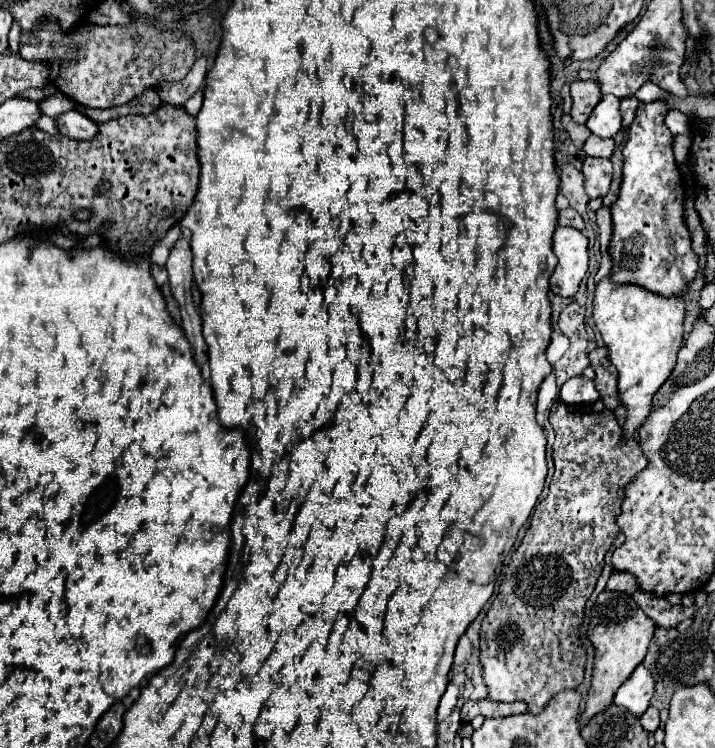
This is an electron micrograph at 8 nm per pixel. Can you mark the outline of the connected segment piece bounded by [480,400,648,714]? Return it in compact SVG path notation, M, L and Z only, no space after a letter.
M600 400L584 406L556 402L550 408L548 420L556 432L552 446L556 472L550 482L550 492L534 508L522 544L512 554L498 596L480 628L480 664L484 668L482 678L488 686L488 696L498 702L524 700L532 714L540 714L554 694L576 688L584 678L586 652L578 638L582 610L604 568L604 554L618 534L616 516L620 514L620 504L624 500L624 486L648 464L636 440L620 440L622 428L614 412Z

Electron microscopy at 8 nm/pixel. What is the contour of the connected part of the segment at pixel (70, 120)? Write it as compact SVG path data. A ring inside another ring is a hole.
M70 110L64 112L56 118L58 128L64 136L74 138L74 140L92 140L98 136L98 124L94 120L90 120L88 116L84 116L78 110Z

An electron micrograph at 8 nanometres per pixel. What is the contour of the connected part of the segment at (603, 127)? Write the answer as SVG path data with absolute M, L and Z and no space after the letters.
M602 96L598 106L592 110L586 126L590 128L592 134L602 136L602 138L612 138L616 132L622 128L622 118L620 118L620 100L616 96Z

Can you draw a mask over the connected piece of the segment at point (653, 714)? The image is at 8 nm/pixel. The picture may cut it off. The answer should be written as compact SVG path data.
M650 706L642 716L640 716L640 722L644 726L646 732L654 732L658 726L660 726L660 718L658 718L658 708Z

